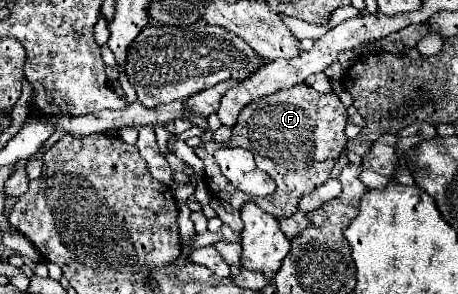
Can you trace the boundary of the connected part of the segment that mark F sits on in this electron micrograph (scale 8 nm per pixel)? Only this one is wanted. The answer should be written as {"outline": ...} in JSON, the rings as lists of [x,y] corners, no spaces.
{"outline":[[[306,84],[292,86],[290,90],[280,90],[272,96],[258,98],[252,104],[244,106],[238,114],[238,122],[232,128],[232,138],[222,144],[210,142],[202,148],[194,148],[196,156],[206,166],[206,182],[214,198],[230,202],[238,208],[238,196],[234,198],[230,186],[226,186],[224,178],[220,178],[220,168],[214,162],[214,150],[226,146],[240,146],[252,152],[270,154],[270,164],[280,164],[280,174],[274,174],[272,180],[276,182],[276,192],[270,198],[248,198],[240,194],[240,204],[254,200],[262,210],[268,210],[276,218],[288,218],[296,212],[296,206],[304,194],[314,192],[330,178],[330,170],[334,168],[340,152],[344,150],[348,138],[344,136],[348,114],[344,104],[340,102],[338,94],[320,94]]]}

